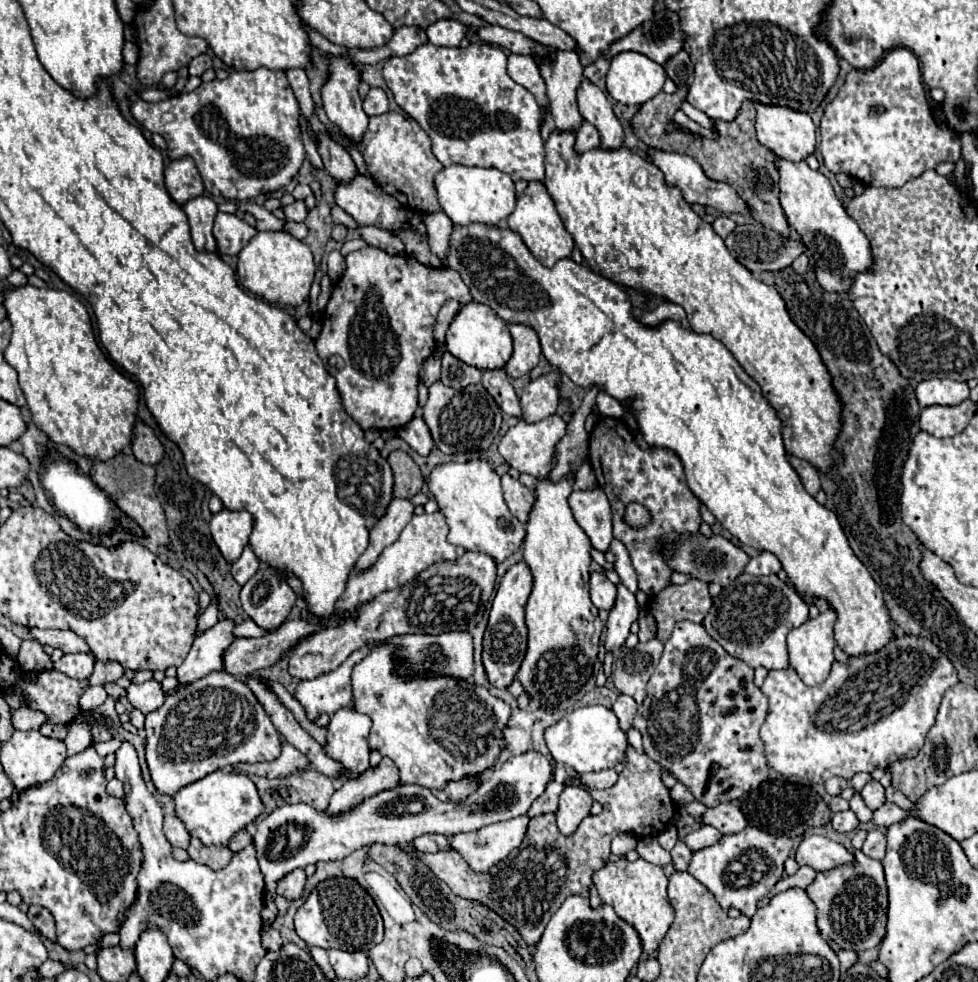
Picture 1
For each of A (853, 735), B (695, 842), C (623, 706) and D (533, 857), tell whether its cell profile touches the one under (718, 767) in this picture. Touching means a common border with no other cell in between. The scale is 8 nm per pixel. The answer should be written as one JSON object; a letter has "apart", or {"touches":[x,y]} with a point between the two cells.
{"A":{"touches":[762,725]},"B":"apart","C":{"touches":[634,715]},"D":{"touches":[654,761]}}

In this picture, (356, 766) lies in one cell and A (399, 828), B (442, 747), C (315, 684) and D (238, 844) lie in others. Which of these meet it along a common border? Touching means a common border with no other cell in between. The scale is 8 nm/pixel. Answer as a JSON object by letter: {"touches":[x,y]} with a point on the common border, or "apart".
{"A":"apart","B":{"touches":[370,725]},"C":{"touches":[341,707]},"D":"apart"}

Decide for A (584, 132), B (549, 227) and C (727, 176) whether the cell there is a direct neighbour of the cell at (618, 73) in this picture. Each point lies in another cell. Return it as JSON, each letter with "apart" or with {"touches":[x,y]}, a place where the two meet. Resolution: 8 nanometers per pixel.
{"A":"apart","B":"apart","C":{"touches":[651,98]}}

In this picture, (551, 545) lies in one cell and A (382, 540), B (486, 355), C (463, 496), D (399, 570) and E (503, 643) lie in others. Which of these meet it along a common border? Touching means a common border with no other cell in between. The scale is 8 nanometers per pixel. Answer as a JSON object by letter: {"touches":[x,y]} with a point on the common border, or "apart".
{"A":"apart","B":"apart","C":{"touches":[524,537]},"D":"apart","E":{"touches":[524,616]}}

